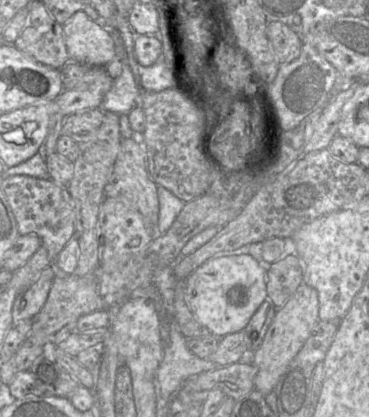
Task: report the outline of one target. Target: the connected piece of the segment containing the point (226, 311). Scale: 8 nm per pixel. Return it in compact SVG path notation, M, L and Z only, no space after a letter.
M251 255L214 256L204 262L183 281L185 301L196 320L216 337L242 331L251 317L267 300L266 265L259 263Z

